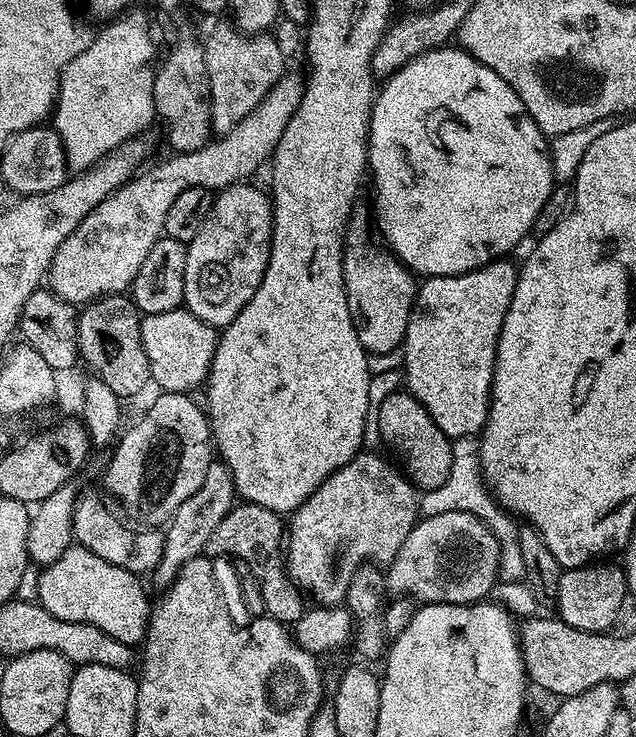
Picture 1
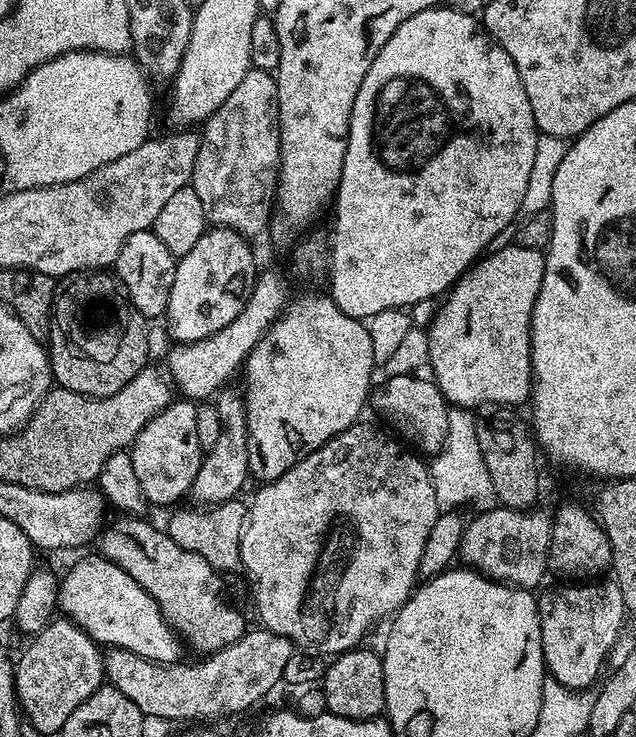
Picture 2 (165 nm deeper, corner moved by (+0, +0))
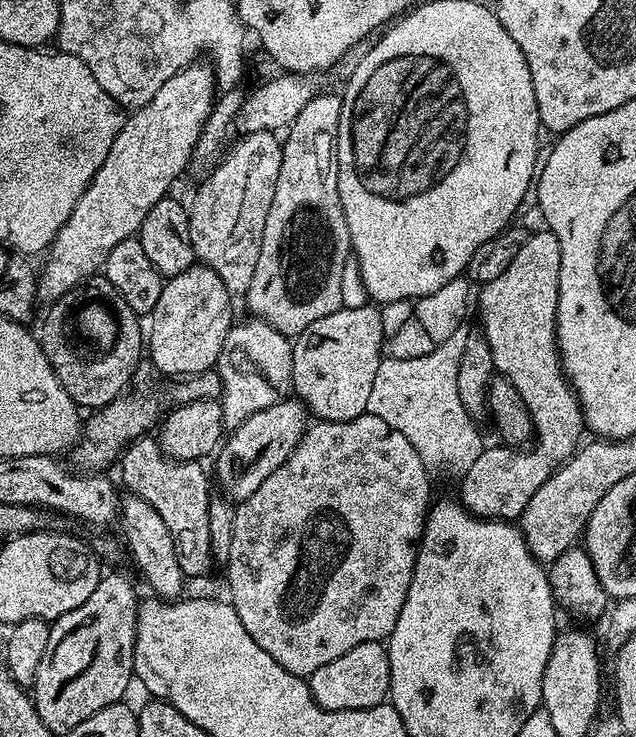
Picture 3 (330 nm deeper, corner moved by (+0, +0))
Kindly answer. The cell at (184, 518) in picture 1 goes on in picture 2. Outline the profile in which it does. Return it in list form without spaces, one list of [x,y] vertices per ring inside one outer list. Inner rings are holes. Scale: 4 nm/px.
[[[224,390],[215,397],[214,403],[218,414],[222,418],[222,434],[218,434],[218,442],[214,450],[203,453],[200,469],[192,483],[191,499],[197,505],[211,506],[224,504],[228,500],[235,500],[241,494],[244,483],[250,480],[248,471],[248,427],[244,413],[244,401],[241,393]]]

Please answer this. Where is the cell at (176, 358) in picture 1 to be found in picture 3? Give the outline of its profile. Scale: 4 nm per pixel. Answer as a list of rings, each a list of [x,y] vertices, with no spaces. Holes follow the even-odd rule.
[[[339,91],[313,96],[302,114],[286,129],[282,140],[282,166],[278,170],[278,186],[274,186],[274,202],[266,214],[266,230],[262,234],[262,250],[258,250],[258,266],[246,293],[248,308],[253,317],[265,320],[274,330],[286,337],[300,336],[318,318],[334,314],[345,303],[344,267],[352,252],[350,230],[338,194],[338,122],[342,114],[342,96]]]

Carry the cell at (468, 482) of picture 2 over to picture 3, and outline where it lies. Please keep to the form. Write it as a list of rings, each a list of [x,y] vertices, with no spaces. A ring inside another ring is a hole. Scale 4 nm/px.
[[[462,323],[447,340],[437,343],[425,356],[410,359],[385,357],[374,374],[367,415],[381,418],[382,422],[405,435],[432,472],[444,470],[462,474],[473,466],[486,447],[480,426],[462,405],[458,391],[459,359],[471,331],[469,323]]]

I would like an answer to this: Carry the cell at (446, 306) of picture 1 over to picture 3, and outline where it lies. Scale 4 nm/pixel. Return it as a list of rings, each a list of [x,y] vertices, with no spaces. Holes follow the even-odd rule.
[[[541,230],[541,232],[533,231],[527,242],[522,246],[522,250],[518,250],[518,254],[514,254],[514,262],[510,262],[510,266],[506,266],[506,270],[502,270],[502,274],[498,274],[498,278],[494,278],[494,282],[490,282],[489,284],[483,285],[479,289],[480,291],[480,320],[484,325],[482,325],[482,331],[484,333],[484,337],[486,338],[486,342],[490,346],[490,354],[494,358],[494,366],[496,367],[497,373],[502,374],[503,379],[509,380],[509,382],[514,386],[514,390],[518,390],[518,394],[522,398],[522,402],[526,402],[526,410],[530,414],[530,418],[532,419],[532,426],[534,429],[535,440],[533,441],[532,447],[534,446],[533,452],[524,452],[528,450],[523,450],[520,448],[511,448],[508,446],[499,446],[500,448],[492,448],[492,446],[485,447],[485,449],[481,452],[480,456],[478,456],[477,460],[474,462],[473,466],[470,469],[466,470],[462,473],[460,480],[462,480],[460,484],[460,496],[458,495],[459,503],[463,504],[464,508],[472,513],[473,516],[479,516],[482,520],[503,520],[505,522],[516,522],[519,521],[520,515],[522,514],[522,510],[526,510],[526,502],[530,502],[530,498],[534,498],[534,490],[538,490],[538,486],[542,486],[542,482],[546,482],[546,478],[553,474],[557,468],[561,466],[561,464],[566,461],[569,456],[572,455],[573,452],[577,451],[578,445],[581,443],[580,435],[585,435],[586,425],[584,423],[584,411],[580,409],[580,399],[576,397],[576,393],[573,392],[571,384],[568,383],[568,377],[564,375],[564,367],[560,365],[560,352],[556,349],[556,315],[558,314],[558,274],[560,273],[560,247],[558,246],[558,238],[553,234],[553,232],[549,232],[547,230]]]

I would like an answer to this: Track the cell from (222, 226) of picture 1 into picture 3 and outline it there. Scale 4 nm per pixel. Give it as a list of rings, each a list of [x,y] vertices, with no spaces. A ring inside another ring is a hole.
[[[199,262],[165,283],[158,306],[150,313],[152,325],[146,328],[146,352],[157,373],[171,378],[198,376],[215,369],[216,359],[234,323],[233,293],[226,290],[222,278]]]

